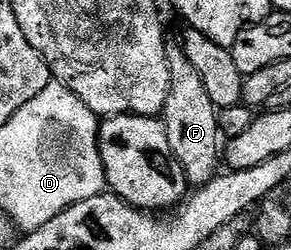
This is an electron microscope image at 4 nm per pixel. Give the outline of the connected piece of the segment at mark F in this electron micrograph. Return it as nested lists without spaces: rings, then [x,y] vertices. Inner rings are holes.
[[[169,46],[168,64],[170,93],[166,97],[166,105],[162,112],[166,137],[170,137],[170,149],[178,165],[182,165],[189,184],[193,188],[204,187],[222,167],[222,136],[218,108],[206,94],[206,85],[202,85],[202,77],[198,77],[194,65],[186,61],[183,46]]]

